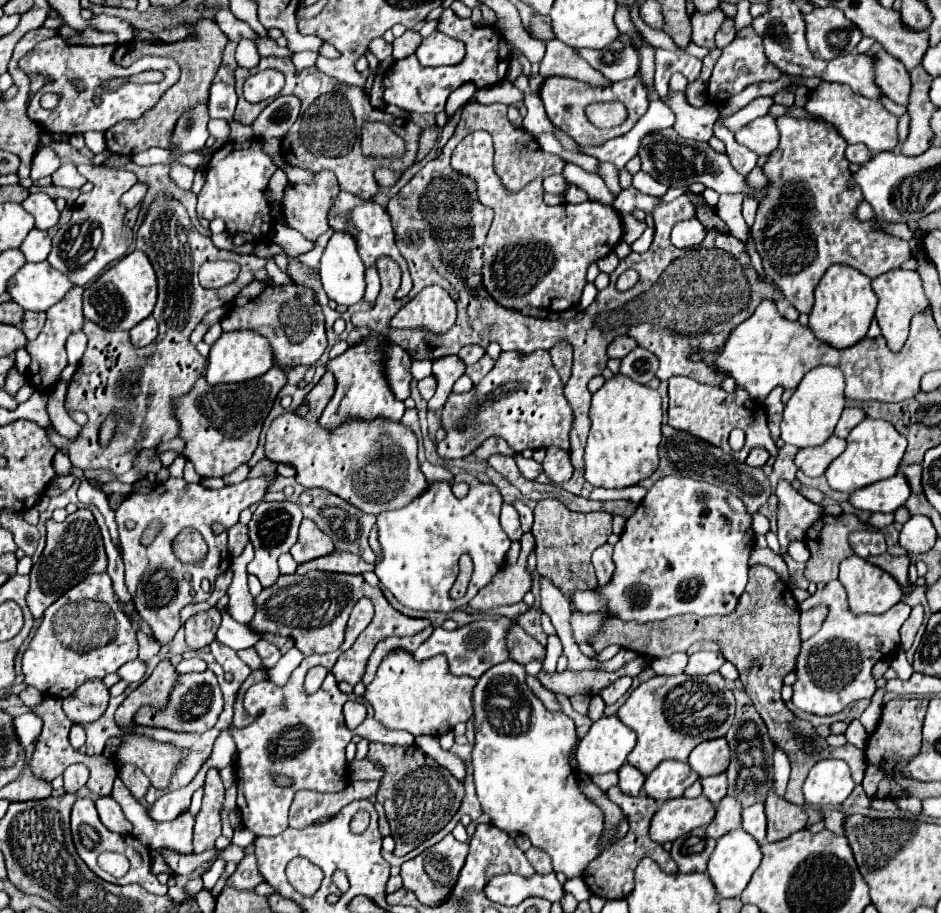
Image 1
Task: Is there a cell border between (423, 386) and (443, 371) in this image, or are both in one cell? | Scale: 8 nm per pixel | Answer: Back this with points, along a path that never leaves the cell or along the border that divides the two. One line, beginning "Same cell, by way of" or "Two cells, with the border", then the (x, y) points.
Two cells, with the border (427, 402), (435, 395), (437, 389), (437, 379), (434, 377), (433, 374)

